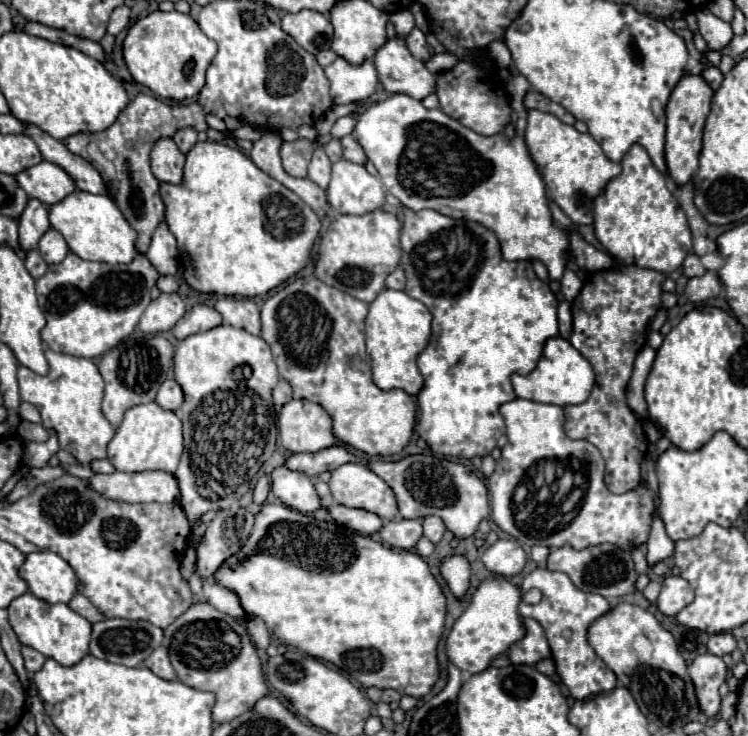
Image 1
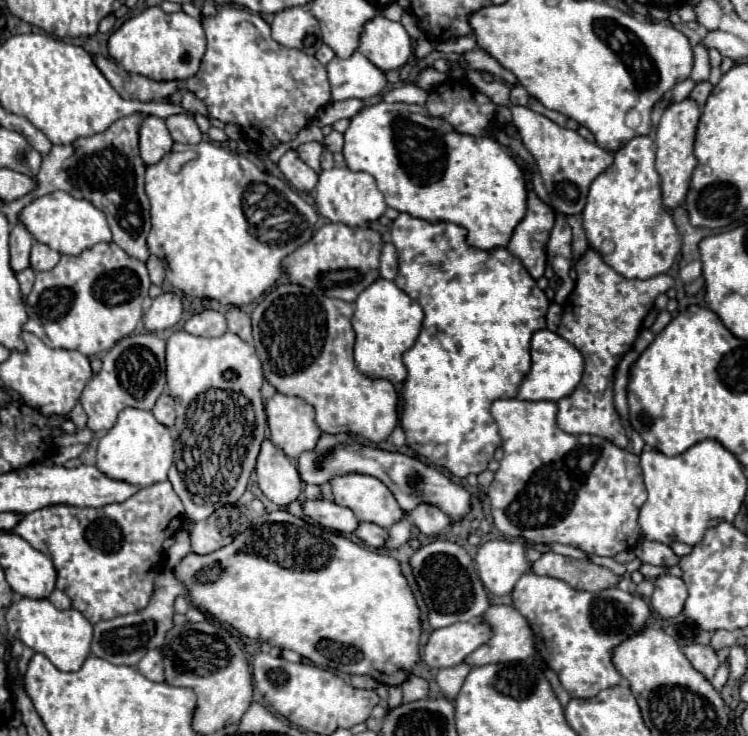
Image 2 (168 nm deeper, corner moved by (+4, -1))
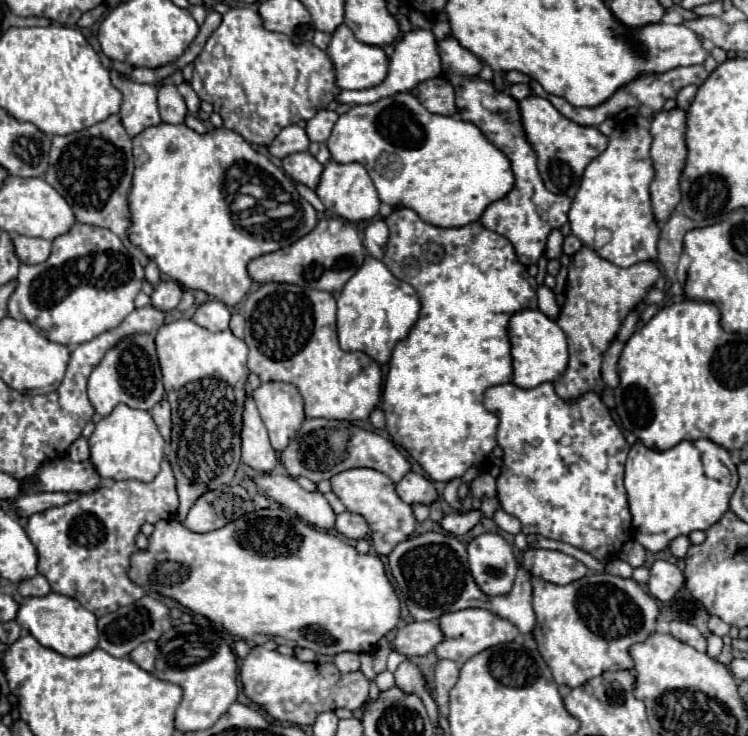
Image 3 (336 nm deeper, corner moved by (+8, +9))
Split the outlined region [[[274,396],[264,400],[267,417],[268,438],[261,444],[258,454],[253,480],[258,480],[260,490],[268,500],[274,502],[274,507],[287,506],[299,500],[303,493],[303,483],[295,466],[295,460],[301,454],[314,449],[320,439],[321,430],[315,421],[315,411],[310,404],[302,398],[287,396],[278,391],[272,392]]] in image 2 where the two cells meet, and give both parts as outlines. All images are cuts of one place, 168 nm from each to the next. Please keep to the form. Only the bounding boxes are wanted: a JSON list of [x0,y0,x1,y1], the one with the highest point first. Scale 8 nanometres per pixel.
[[264,391,321,460],[253,438,303,507]]

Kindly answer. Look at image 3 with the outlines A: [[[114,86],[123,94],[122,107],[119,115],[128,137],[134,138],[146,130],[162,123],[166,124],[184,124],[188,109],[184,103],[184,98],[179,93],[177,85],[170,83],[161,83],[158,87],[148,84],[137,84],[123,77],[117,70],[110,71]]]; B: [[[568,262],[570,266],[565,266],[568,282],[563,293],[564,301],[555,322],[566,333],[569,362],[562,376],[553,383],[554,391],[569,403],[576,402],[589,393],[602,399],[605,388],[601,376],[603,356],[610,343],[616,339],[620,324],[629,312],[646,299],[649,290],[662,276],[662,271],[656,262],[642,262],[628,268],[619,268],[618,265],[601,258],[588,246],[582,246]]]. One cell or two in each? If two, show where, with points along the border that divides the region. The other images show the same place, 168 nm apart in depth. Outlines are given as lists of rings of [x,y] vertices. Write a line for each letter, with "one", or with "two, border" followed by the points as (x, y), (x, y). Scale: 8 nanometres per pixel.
A: two, border (157, 87), (157, 110), (159, 118), (163, 122)
B: one

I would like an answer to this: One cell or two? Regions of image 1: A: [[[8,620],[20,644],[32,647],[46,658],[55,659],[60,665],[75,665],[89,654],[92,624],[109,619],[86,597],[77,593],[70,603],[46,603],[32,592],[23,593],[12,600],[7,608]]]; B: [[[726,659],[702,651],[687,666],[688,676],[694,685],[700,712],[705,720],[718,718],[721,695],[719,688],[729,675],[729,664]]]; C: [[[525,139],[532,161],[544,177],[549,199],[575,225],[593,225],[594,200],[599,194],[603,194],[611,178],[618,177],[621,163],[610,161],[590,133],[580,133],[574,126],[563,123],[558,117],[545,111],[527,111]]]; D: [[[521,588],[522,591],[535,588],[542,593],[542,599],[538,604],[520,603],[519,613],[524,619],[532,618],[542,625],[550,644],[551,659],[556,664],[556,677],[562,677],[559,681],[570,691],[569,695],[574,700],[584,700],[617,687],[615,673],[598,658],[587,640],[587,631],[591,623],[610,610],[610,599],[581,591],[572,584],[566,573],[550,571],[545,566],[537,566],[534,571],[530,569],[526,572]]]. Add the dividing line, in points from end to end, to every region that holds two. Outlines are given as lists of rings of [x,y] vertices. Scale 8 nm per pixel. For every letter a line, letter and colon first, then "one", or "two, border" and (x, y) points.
A: two, border (66, 604), (81, 614), (91, 624)
B: one
C: one
D: one

